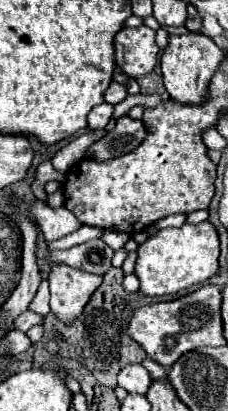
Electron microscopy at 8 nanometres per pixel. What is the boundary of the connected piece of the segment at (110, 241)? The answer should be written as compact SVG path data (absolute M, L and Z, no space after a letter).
M103 231L103 241L105 241L113 251L119 251L127 239L129 239L129 237L125 235L125 231Z

